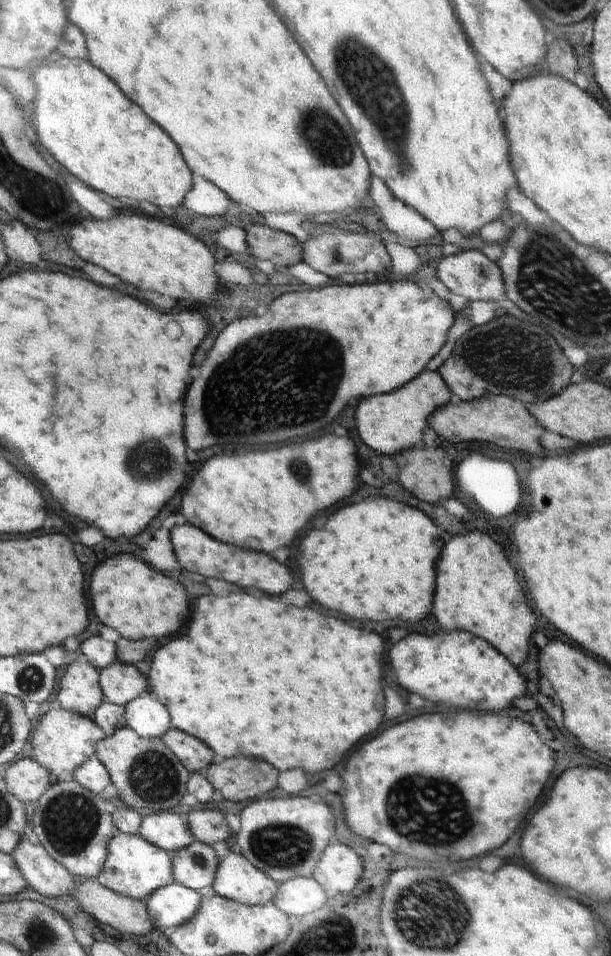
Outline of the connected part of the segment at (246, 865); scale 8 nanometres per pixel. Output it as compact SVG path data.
M230 850L229 854L221 858L218 862L218 870L211 891L217 893L218 896L228 898L228 900L240 902L240 904L260 906L272 901L272 898L276 896L278 883L270 880L267 874L264 874L264 872L258 870L251 862L248 862L244 858L244 855Z

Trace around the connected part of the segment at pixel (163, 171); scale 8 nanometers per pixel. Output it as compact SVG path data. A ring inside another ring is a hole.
M56 56L52 64L38 66L30 78L36 88L34 126L38 132L38 140L58 160L60 166L86 182L90 188L106 192L114 198L128 196L134 200L150 200L150 204L154 206L170 208L182 204L184 194L192 186L192 176L176 144L148 116L144 118L144 112L134 102L130 102L128 106L128 98L104 72L81 58Z

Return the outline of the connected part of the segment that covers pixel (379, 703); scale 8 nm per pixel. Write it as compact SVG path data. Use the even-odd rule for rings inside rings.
M232 592L224 598L218 596L200 596L196 600L196 608L190 622L190 638L188 628L184 634L172 638L164 644L150 660L147 668L148 682L152 682L152 691L158 700L166 707L170 715L170 729L178 729L198 738L207 744L216 754L217 759L234 758L235 756L252 756L266 760L276 770L286 768L300 768L308 774L318 774L334 768L346 752L350 752L362 738L372 734L382 718L384 718L384 694L382 694L382 666L384 666L384 640L376 632L364 632L360 628L350 626L338 618L320 616L310 608L294 608L284 606L276 598L268 596L252 596L248 592Z

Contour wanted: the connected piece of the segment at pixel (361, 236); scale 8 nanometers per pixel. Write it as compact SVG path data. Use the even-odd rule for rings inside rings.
M331 230L320 235L312 235L308 242L302 244L302 261L318 272L332 278L370 278L372 272L380 274L390 270L391 260L382 240L376 240L372 232L352 232Z

